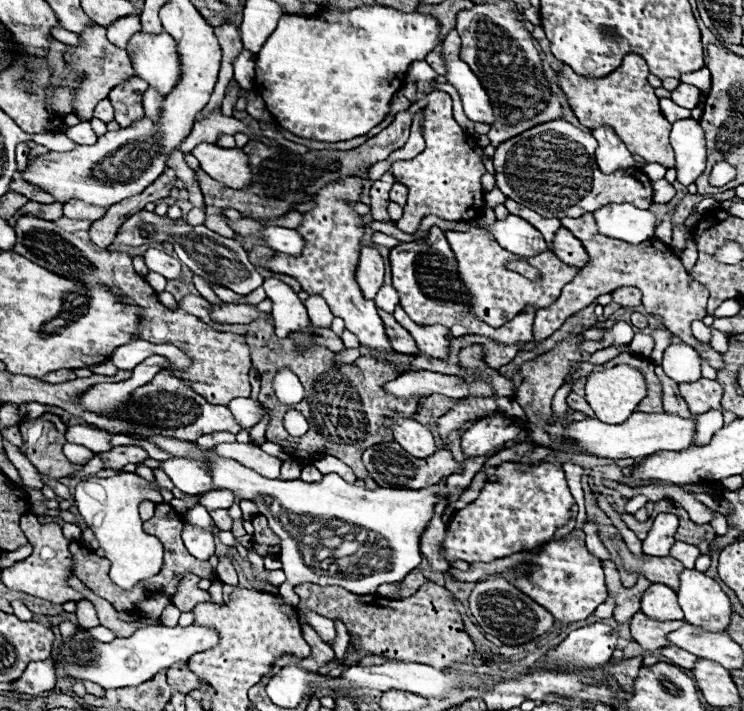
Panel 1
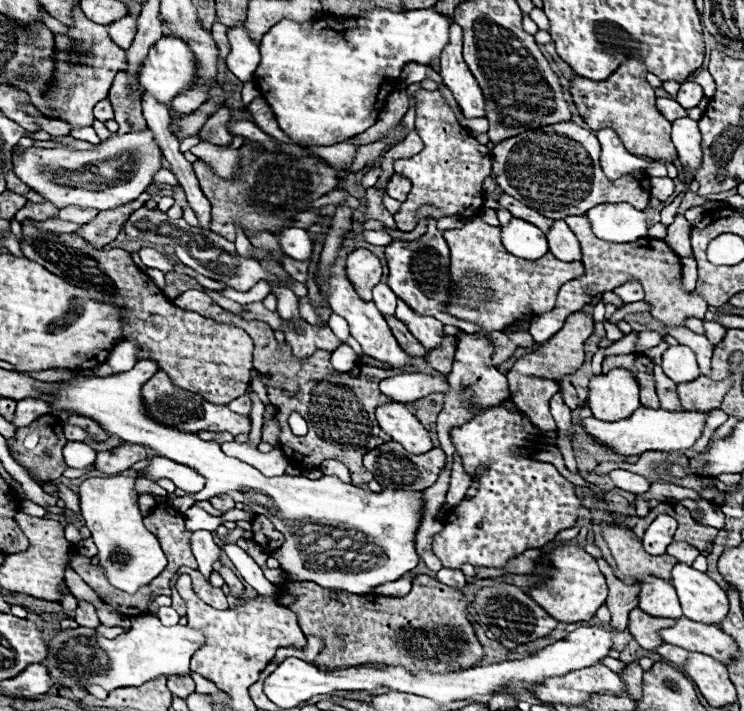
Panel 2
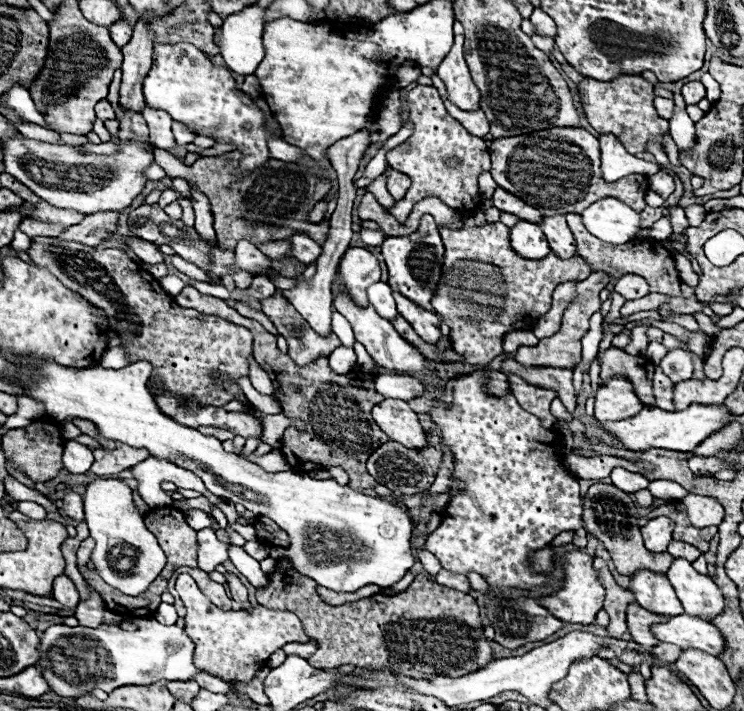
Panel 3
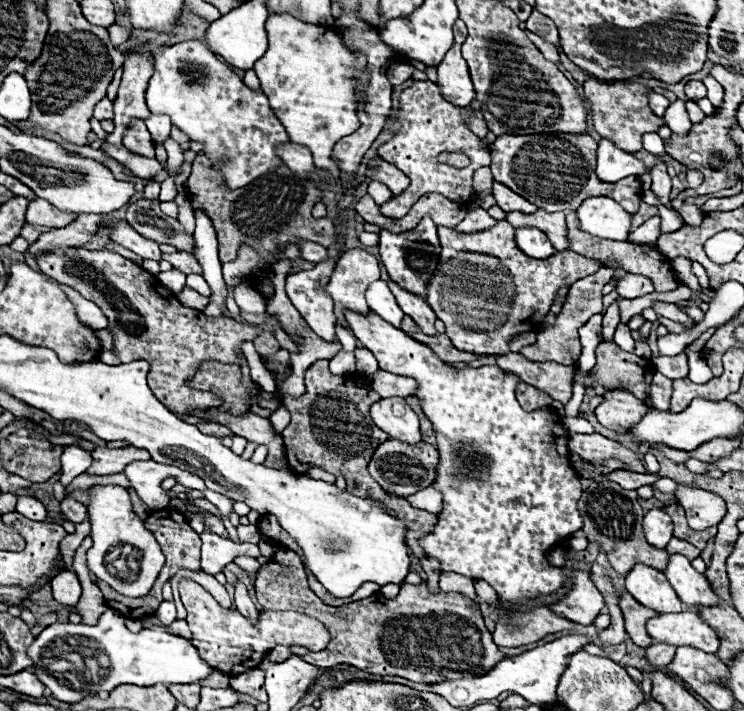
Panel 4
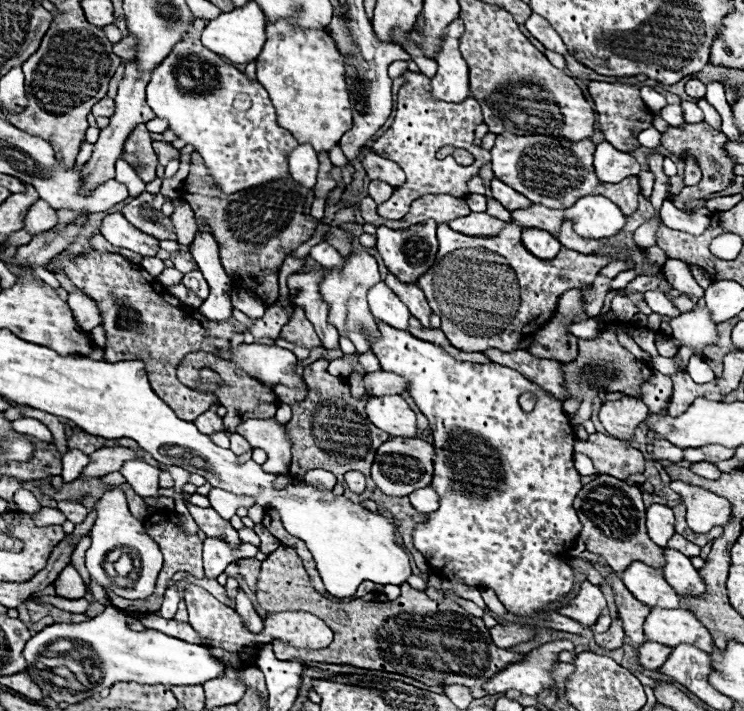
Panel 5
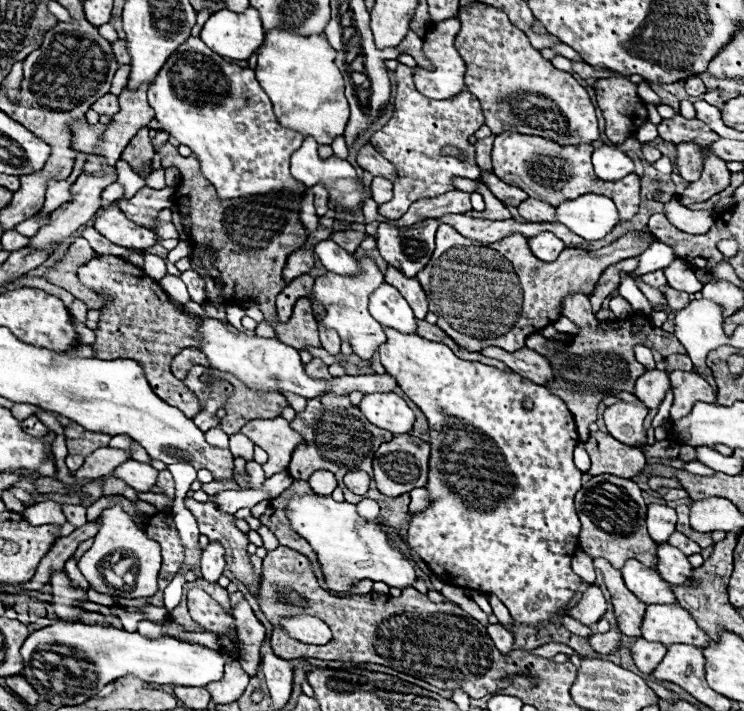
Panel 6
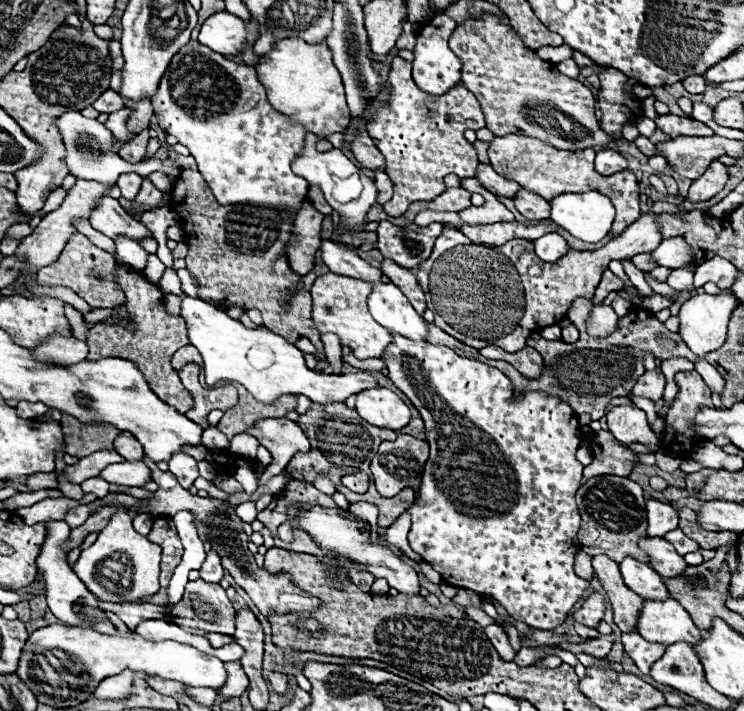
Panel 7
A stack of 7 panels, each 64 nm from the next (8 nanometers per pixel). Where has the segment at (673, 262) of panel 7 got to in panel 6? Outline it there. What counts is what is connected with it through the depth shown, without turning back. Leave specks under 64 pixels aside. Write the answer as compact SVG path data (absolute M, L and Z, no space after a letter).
M652 242L652 246L648 250L644 250L644 254L640 254L638 268L628 276L632 278L633 275L642 276L648 272L656 272L660 268L666 268L674 260L676 260L676 256L670 246L666 246L662 242Z

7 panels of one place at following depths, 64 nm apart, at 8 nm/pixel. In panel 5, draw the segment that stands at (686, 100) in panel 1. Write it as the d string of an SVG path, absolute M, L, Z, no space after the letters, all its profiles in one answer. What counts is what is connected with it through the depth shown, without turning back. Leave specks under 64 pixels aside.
M690 80L690 82L686 84L686 94L688 94L690 98L704 98L706 86L704 86L700 80Z

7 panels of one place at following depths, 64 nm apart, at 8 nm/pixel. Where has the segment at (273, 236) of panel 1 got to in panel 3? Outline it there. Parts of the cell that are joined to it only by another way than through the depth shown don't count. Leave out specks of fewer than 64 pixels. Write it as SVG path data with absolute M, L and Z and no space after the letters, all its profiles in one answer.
M294 234L292 238L288 238L288 242L292 248L292 256L302 264L310 264L322 254L322 248L306 234Z

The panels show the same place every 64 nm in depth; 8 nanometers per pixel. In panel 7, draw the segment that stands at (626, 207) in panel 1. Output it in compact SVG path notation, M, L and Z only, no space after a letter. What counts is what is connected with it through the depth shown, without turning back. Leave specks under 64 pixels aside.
M598 192L560 194L550 206L550 220L584 242L600 242L610 232L616 216L610 198Z

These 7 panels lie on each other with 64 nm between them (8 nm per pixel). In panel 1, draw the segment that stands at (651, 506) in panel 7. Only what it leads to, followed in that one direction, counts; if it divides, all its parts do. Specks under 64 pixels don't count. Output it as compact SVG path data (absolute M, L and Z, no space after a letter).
M658 514L654 520L652 530L648 532L648 538L642 542L642 550L648 556L668 556L668 550L674 546L674 532L678 528L678 518L674 514Z

